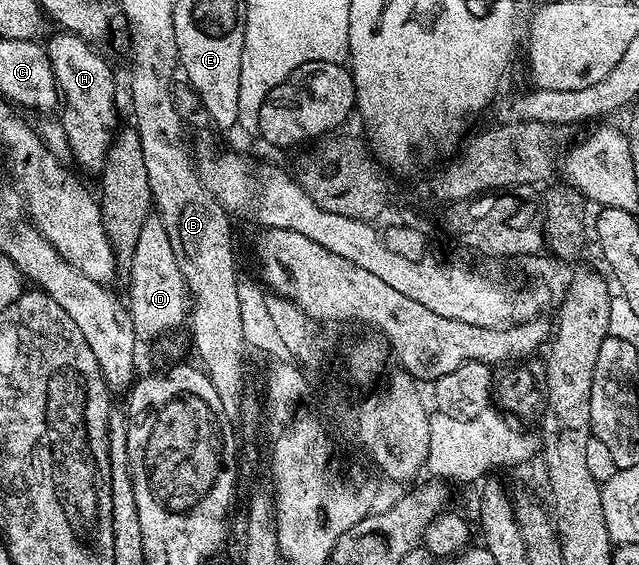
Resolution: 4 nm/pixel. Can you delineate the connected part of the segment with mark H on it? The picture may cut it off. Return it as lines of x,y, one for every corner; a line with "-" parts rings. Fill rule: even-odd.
67,31
54,33
47,38
46,52
56,76
56,87
60,91
63,108
68,108
68,113
72,116
63,122
71,156
84,169
103,170
112,138
118,132
116,81
112,78
112,69
96,54
99,52
81,37

